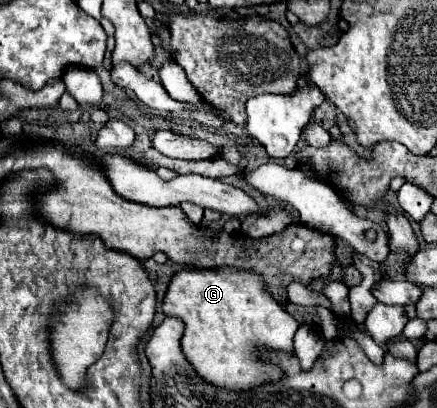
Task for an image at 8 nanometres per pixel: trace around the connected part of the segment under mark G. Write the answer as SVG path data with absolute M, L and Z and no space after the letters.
M242 269L178 271L174 273L168 285L162 309L166 315L174 315L184 321L186 329L182 337L182 351L186 359L194 365L198 375L204 377L208 383L214 383L226 389L250 389L254 385L262 385L282 377L280 367L258 359L258 349L268 347L274 351L290 351L294 333L298 329L298 321L274 301L260 273L242 271Z

